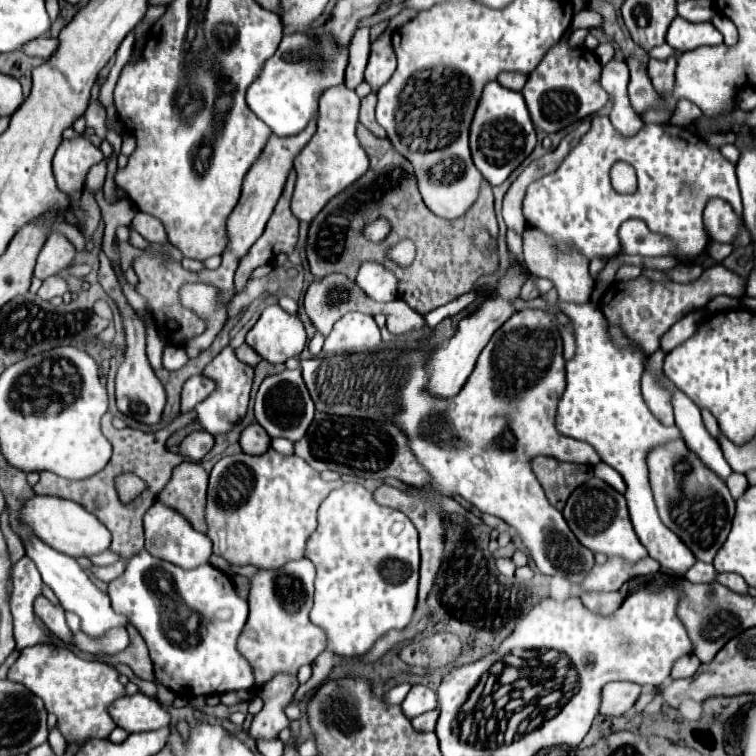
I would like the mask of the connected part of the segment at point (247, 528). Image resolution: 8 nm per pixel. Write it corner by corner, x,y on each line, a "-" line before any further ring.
273,447
263,455
239,453
219,459
211,469
207,491
207,535
213,541
213,553
229,563
255,565
259,569
279,569
293,559
303,559
307,539
317,529
317,509
335,487
333,481
323,481
321,473
309,467
307,461
301,461
301,457
277,453

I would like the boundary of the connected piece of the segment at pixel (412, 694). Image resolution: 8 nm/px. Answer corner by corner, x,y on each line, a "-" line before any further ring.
413,685
411,691
407,693
405,701
401,703
401,707
403,707
403,713
409,719
413,719
425,711
437,709
437,695
427,685

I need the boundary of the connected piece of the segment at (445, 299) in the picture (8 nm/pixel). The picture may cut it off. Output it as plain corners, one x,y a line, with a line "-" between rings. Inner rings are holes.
363,125
357,127
357,137
369,155
371,165
369,171
361,177
361,181
355,181
349,189
333,197
325,205
325,209
311,221
307,237
307,259
315,279
323,279
331,273
343,273
353,281
363,261
379,261
397,275
399,299
405,299
417,313
425,315
457,299
459,295
473,291
479,277
497,273
497,259
487,259
487,263
473,261
473,257
467,251
475,229
485,227
493,239
497,239
499,235
493,211
493,187
487,185
487,181
481,183
479,197
465,215
461,215
455,221
441,219
435,213
431,213
431,209
427,209
427,205
421,201
413,165
409,165
409,161
393,149
389,139
375,137
-
375,217
387,217
391,221
391,235
381,245
363,245
361,229
367,221
373,221
-
403,239
411,239
417,247
415,261
409,267
399,267
387,257
387,251

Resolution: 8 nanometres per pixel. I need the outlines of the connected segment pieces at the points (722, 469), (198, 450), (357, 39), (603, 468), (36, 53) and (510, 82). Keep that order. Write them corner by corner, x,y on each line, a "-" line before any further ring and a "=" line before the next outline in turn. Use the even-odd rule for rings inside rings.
663,379
663,383
667,383
673,389
675,425
681,429
685,445
705,463
705,467
709,467
713,473
717,473
725,481
733,471
729,469
729,463
725,461
717,439
711,437
709,431
705,429
699,407
685,393
677,391
677,387
669,383
669,379
=
193,431
179,445
179,455
189,457
191,461
201,461
205,453
211,451
211,447
213,447
213,435
209,435
207,431
=
359,27
351,39
349,65
347,65
347,75
345,75
345,85
349,89
355,89
359,83
363,83
363,73
365,73
369,51
371,51
369,29
371,27
=
597,463
593,469
599,479
605,479
613,489
617,489
619,493
625,493
625,481
613,467
609,467
607,463
=
39,37
37,41
29,41
29,45
23,47
23,53
31,55
31,57
41,57
41,59
49,59
59,47
59,39
51,39
51,37
=
501,73
501,75
497,77
497,81
499,81
503,87
507,87
507,89
521,91
523,85
525,85
525,81
527,81
527,75
523,75
523,73

